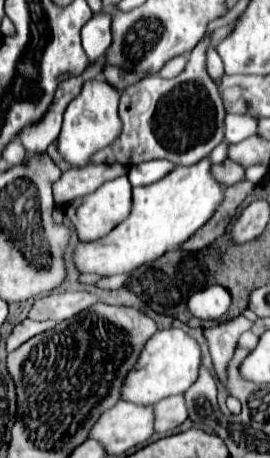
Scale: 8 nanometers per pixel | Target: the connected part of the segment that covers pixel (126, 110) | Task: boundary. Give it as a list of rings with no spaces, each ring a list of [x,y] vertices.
[[[211,31],[191,51],[189,63],[181,75],[173,79],[149,75],[121,93],[119,115],[123,121],[123,135],[113,147],[97,155],[97,163],[123,163],[131,167],[149,159],[167,159],[175,165],[195,165],[223,141],[225,107],[217,85],[207,73],[205,61],[209,47]]]

